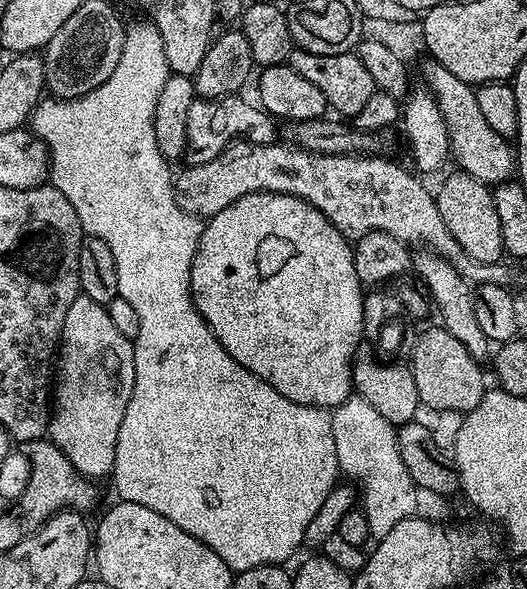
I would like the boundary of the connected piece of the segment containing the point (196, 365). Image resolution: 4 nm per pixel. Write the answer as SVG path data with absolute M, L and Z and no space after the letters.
M140 18L137 24L129 23L124 29L124 45L122 58L118 58L118 66L114 66L114 74L98 86L98 90L90 90L90 94L79 96L73 100L57 100L55 98L41 99L30 117L30 128L37 140L41 140L48 147L48 163L50 165L50 183L66 198L70 198L70 206L74 206L74 214L78 214L78 222L84 227L88 236L94 236L106 242L114 256L114 266L117 268L117 290L119 296L126 298L130 306L138 314L138 334L133 343L134 350L134 390L130 402L126 406L126 414L122 418L122 426L118 430L118 446L116 457L111 470L110 481L116 487L117 497L126 502L138 502L138 506L146 506L174 522L186 534L198 538L233 573L251 570L254 566L267 564L284 564L305 543L304 535L307 526L314 519L314 514L321 509L322 502L330 494L332 488L338 484L338 454L334 454L334 426L332 412L326 408L315 408L298 402L290 402L274 386L270 386L262 378L258 378L246 366L234 362L230 354L218 342L202 314L196 309L192 301L192 263L194 254L198 250L198 242L204 233L205 221L194 214L186 214L176 201L174 187L174 172L169 161L162 158L158 150L158 142L154 138L154 106L158 106L158 94L162 94L162 86L166 86L169 78L166 50L162 50L162 34L147 19Z

